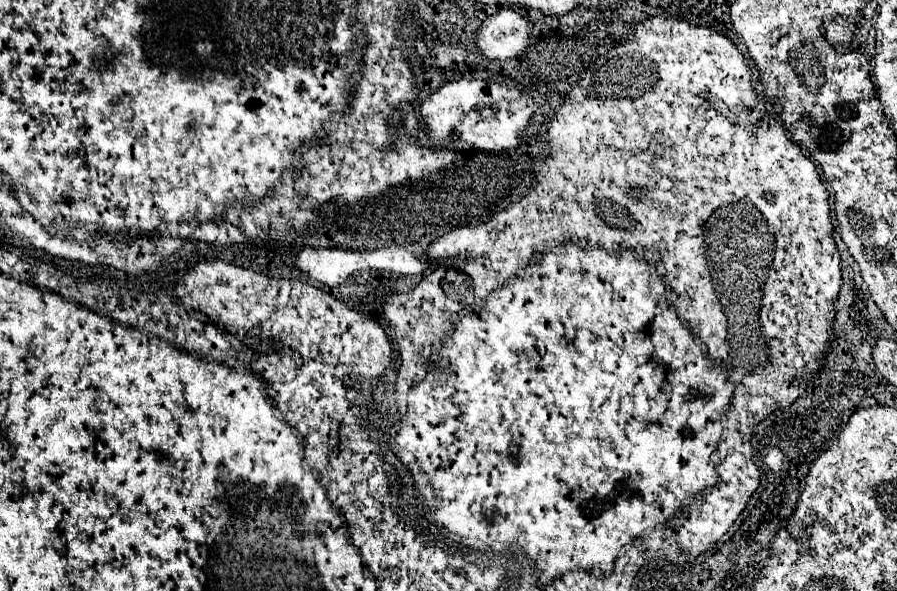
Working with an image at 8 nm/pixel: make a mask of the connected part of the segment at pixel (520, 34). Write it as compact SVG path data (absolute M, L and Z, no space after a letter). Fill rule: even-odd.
M501 8L477 29L477 51L491 61L517 57L529 47L531 33L527 29L527 19L522 14L510 8Z

